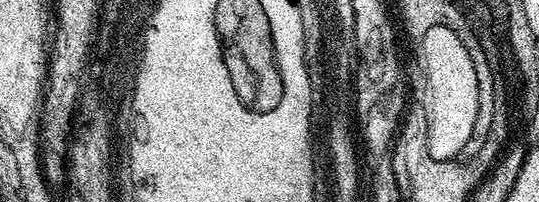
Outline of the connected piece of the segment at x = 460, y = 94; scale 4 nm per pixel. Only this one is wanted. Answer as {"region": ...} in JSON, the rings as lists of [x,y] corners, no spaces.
{"region":[[[446,26],[431,28],[423,36],[421,44],[422,58],[428,59],[423,65],[429,84],[429,139],[426,140],[426,151],[428,157],[440,164],[449,164],[462,153],[464,146],[472,138],[473,125],[483,102],[479,66],[470,47],[461,42],[459,36],[455,36],[455,32],[451,32],[451,28]]]}

